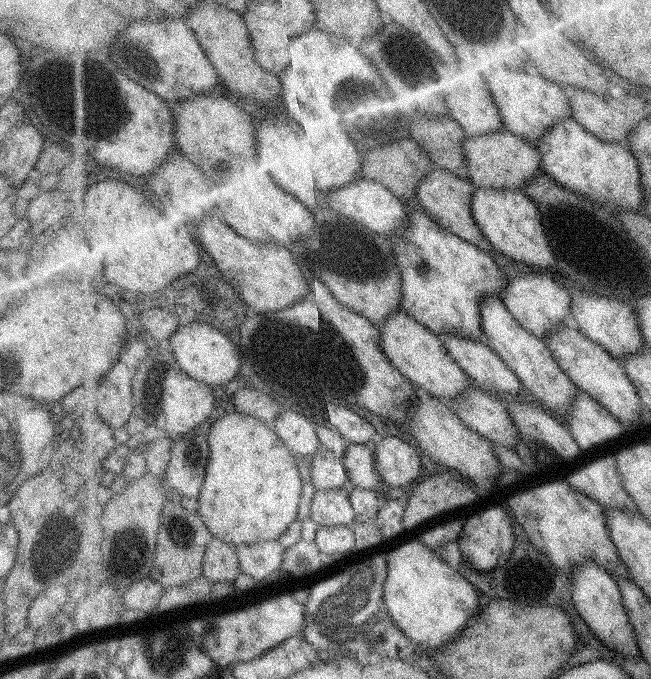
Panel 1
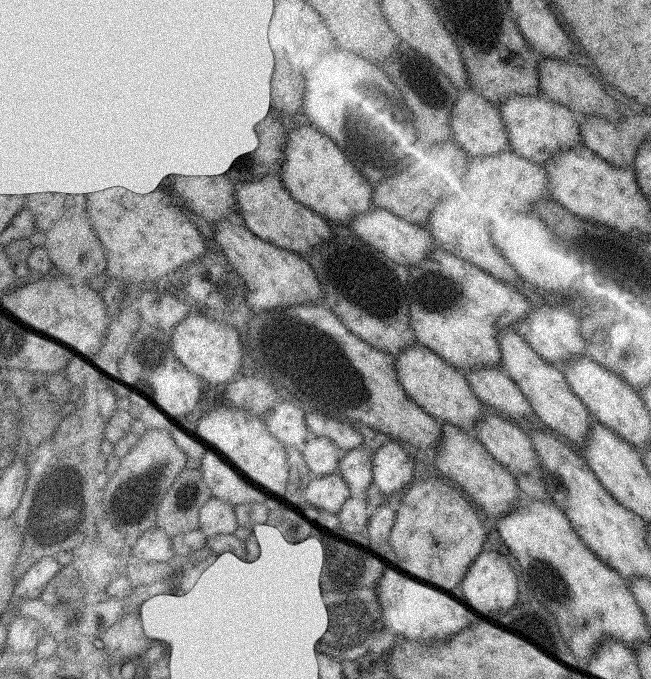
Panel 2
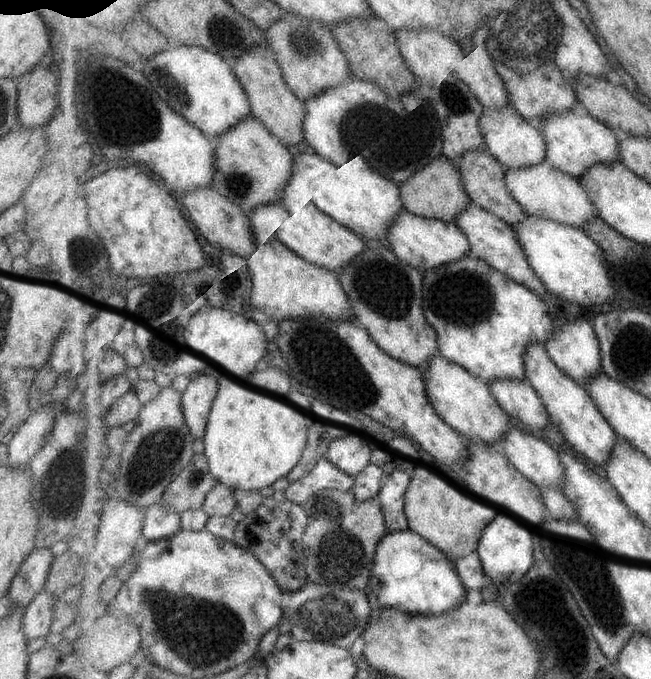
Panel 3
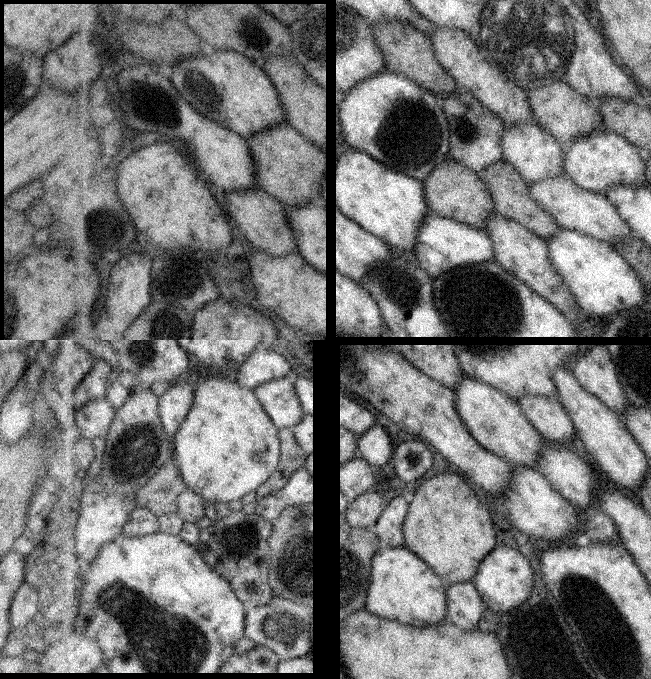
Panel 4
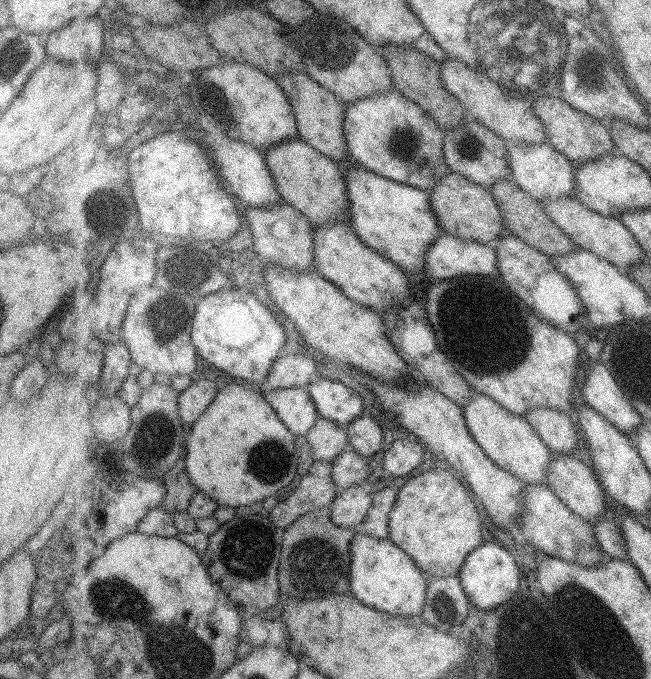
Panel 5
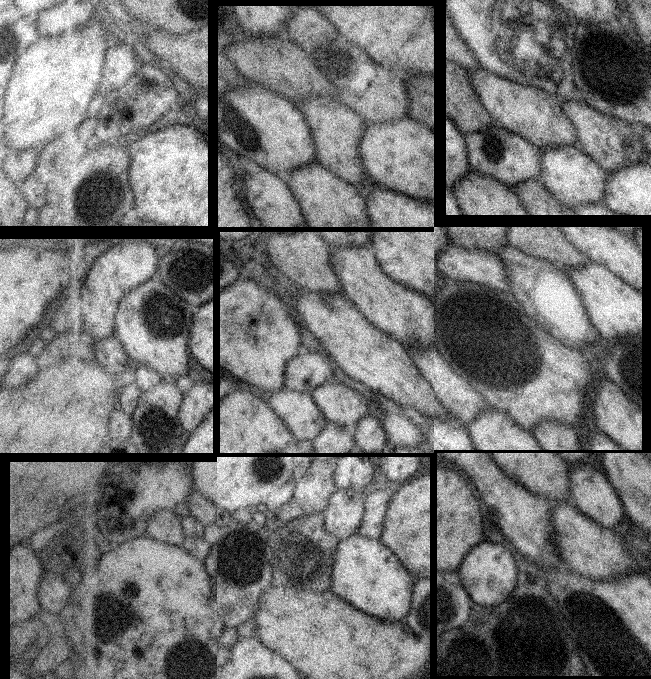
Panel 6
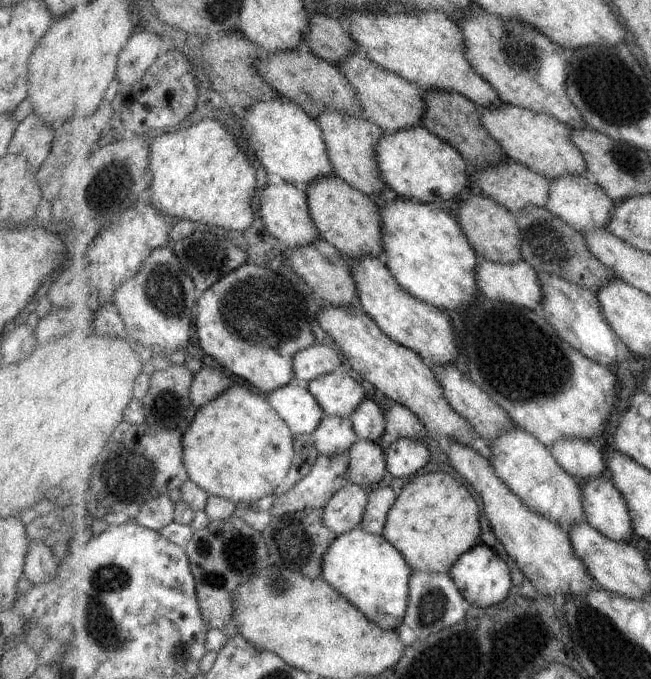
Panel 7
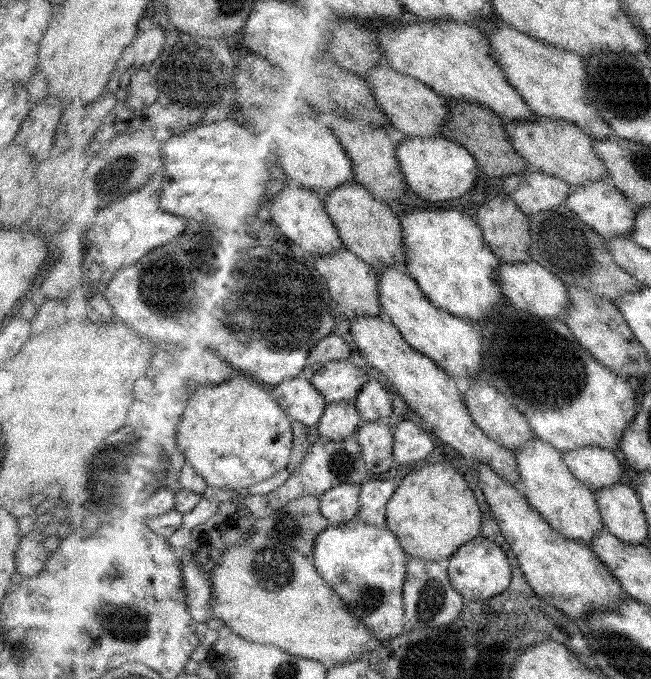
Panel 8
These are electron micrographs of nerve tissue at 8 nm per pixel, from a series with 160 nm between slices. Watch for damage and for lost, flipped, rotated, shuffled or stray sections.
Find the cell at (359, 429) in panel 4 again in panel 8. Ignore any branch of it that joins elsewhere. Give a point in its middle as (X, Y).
(339, 381)

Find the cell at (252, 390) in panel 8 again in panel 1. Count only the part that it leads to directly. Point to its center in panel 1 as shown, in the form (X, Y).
(254, 489)

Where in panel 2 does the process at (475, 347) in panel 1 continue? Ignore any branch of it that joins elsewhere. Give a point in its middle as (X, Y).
(495, 388)

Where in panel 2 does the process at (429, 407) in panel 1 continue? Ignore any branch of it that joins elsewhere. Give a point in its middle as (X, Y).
(460, 456)

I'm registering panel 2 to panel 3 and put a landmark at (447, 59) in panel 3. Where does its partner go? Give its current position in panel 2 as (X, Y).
(451, 45)

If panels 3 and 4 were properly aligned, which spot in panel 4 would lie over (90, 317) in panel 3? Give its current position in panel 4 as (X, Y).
(97, 326)

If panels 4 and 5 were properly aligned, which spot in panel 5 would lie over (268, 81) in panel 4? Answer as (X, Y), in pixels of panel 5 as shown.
(265, 77)

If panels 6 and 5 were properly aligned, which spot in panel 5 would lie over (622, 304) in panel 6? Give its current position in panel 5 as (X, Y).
(631, 307)

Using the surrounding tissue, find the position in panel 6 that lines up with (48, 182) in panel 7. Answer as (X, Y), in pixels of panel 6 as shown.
(38, 181)

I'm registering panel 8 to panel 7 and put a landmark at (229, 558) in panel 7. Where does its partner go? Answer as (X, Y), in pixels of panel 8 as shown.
(232, 551)

